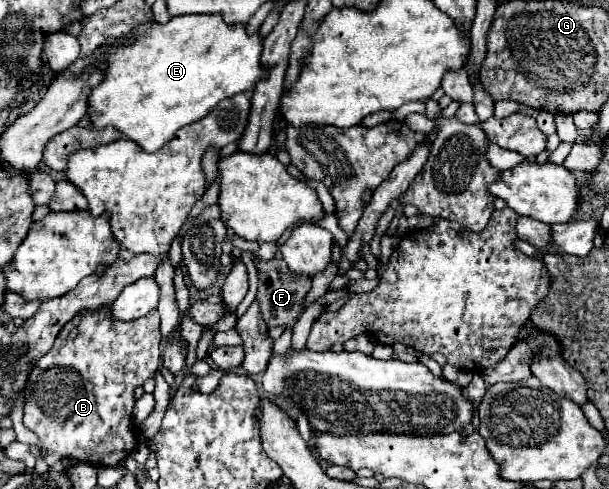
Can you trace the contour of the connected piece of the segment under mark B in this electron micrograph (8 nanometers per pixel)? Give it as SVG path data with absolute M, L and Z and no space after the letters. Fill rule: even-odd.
M106 307L94 313L78 315L66 323L54 341L54 347L36 363L42 371L32 371L24 389L24 425L40 439L44 461L52 467L60 459L86 461L100 467L114 467L120 461L100 459L126 459L138 443L134 425L134 389L146 379L156 375L158 369L158 343L160 343L160 318L156 309L136 321L112 321Z

